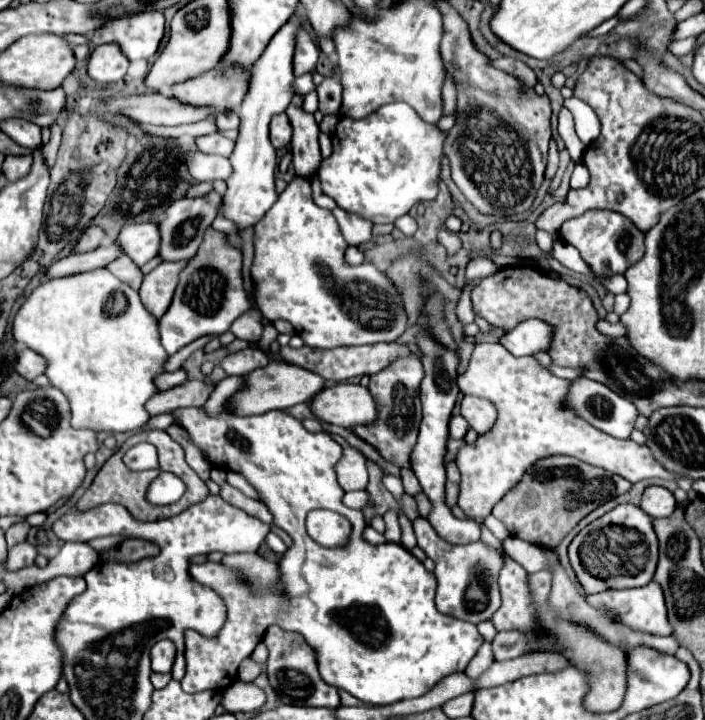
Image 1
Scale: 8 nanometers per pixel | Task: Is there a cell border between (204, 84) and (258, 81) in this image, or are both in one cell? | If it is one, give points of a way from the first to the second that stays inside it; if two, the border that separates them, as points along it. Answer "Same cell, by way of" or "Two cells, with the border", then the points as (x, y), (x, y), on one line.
Two cells, with the border (238, 112), (248, 89), (248, 78), (250, 72)

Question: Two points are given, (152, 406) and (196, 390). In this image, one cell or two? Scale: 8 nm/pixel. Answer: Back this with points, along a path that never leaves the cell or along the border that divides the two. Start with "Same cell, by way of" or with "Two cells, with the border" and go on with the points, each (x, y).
Same cell, by way of (174, 393)

